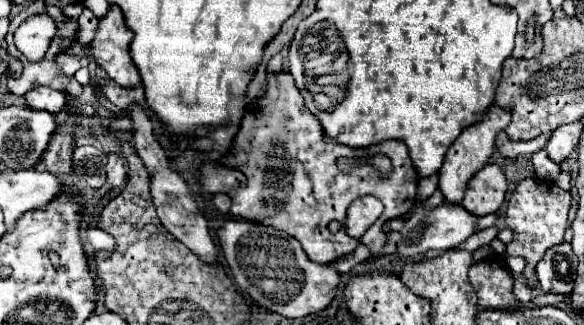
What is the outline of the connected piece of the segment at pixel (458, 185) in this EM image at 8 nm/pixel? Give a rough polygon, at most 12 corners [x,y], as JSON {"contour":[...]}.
{"contour":[[497,104],[461,132],[441,166],[439,188],[461,202],[511,122]]}

